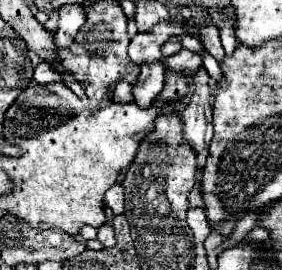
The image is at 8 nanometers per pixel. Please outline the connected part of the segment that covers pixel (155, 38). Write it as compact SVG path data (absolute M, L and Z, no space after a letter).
M160 22L152 31L137 33L129 43L129 57L133 63L141 65L147 59L161 59L161 45L172 36L182 36L184 30L174 22Z

